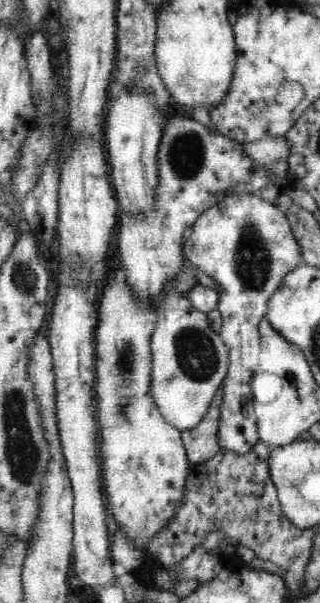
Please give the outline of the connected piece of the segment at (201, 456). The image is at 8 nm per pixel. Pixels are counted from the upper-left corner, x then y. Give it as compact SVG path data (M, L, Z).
M223 389L217 391L206 417L194 430L181 433L184 447L191 467L209 461L219 452L218 425L220 425L220 407L222 407Z

